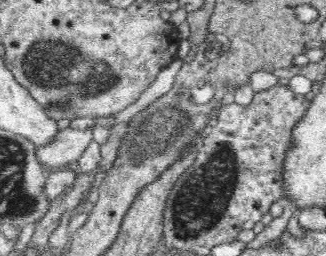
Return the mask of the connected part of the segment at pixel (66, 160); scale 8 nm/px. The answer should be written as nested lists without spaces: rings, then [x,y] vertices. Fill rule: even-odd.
[[[93,126],[77,129],[67,127],[57,134],[55,144],[37,147],[37,158],[44,167],[70,168],[92,139],[93,130]]]

